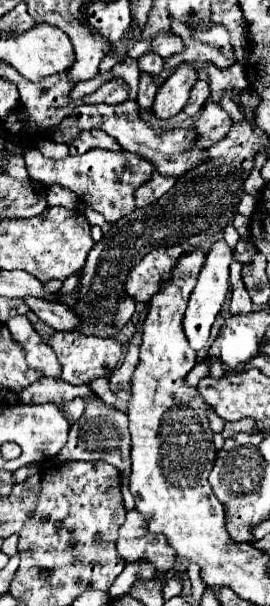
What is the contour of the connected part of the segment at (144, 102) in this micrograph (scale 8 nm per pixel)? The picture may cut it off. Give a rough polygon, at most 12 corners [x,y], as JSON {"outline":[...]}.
{"outline":[[142,72],[138,106],[150,110],[156,96],[150,74]]}

